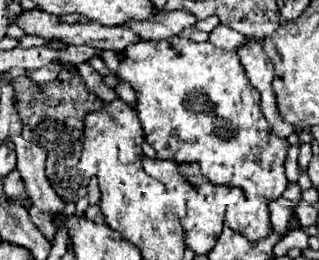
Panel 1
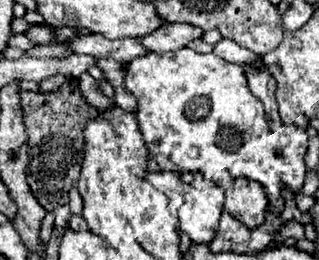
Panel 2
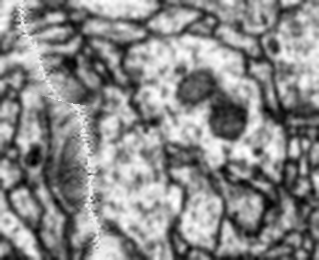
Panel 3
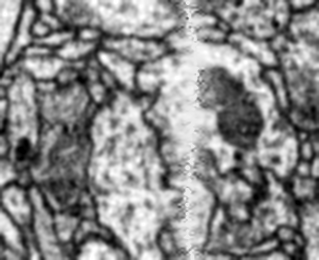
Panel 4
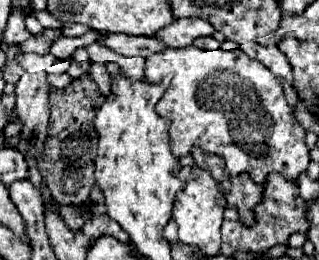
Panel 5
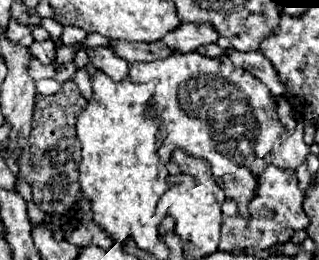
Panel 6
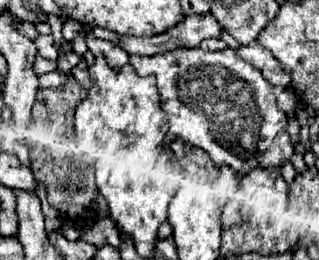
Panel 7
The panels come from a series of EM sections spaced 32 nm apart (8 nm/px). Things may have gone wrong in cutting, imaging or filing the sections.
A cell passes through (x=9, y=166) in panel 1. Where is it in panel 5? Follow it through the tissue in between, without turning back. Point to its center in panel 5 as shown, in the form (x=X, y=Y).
(x=11, y=165)

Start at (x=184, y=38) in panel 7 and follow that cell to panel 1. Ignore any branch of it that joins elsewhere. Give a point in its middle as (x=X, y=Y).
(x=164, y=25)

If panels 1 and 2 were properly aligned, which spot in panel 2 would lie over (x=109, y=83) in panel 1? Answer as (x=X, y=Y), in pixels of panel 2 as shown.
(x=111, y=94)

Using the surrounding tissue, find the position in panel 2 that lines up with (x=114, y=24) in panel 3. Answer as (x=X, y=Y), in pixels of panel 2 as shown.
(x=117, y=42)

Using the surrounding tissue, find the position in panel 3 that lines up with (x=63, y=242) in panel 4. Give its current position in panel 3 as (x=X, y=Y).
(x=76, y=246)

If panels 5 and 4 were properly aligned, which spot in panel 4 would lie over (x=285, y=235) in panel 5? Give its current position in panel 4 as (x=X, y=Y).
(x=276, y=230)

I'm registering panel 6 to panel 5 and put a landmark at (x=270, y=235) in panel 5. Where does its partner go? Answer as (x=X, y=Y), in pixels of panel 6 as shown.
(x=268, y=231)

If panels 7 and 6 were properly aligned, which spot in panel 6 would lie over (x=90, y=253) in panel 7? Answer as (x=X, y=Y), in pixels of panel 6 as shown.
(x=76, y=256)

